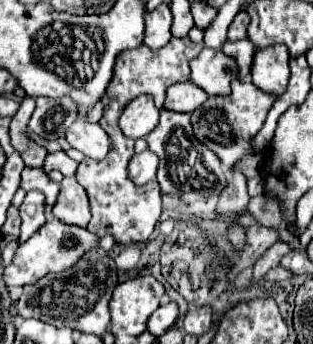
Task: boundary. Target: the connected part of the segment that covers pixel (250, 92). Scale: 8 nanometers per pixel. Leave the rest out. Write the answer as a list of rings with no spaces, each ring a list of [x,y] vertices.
[[[235,77],[231,81],[231,93],[229,95],[217,95],[209,97],[201,107],[197,107],[191,113],[191,125],[195,131],[195,137],[205,143],[225,165],[225,169],[235,169],[249,153],[255,153],[251,141],[263,127],[263,119],[269,113],[269,107],[277,101],[273,93],[265,93],[261,89],[255,89],[253,83],[241,81]]]

